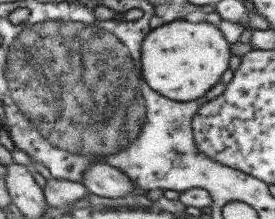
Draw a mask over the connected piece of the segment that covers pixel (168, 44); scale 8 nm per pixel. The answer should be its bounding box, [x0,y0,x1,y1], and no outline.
[141,19,231,102]

